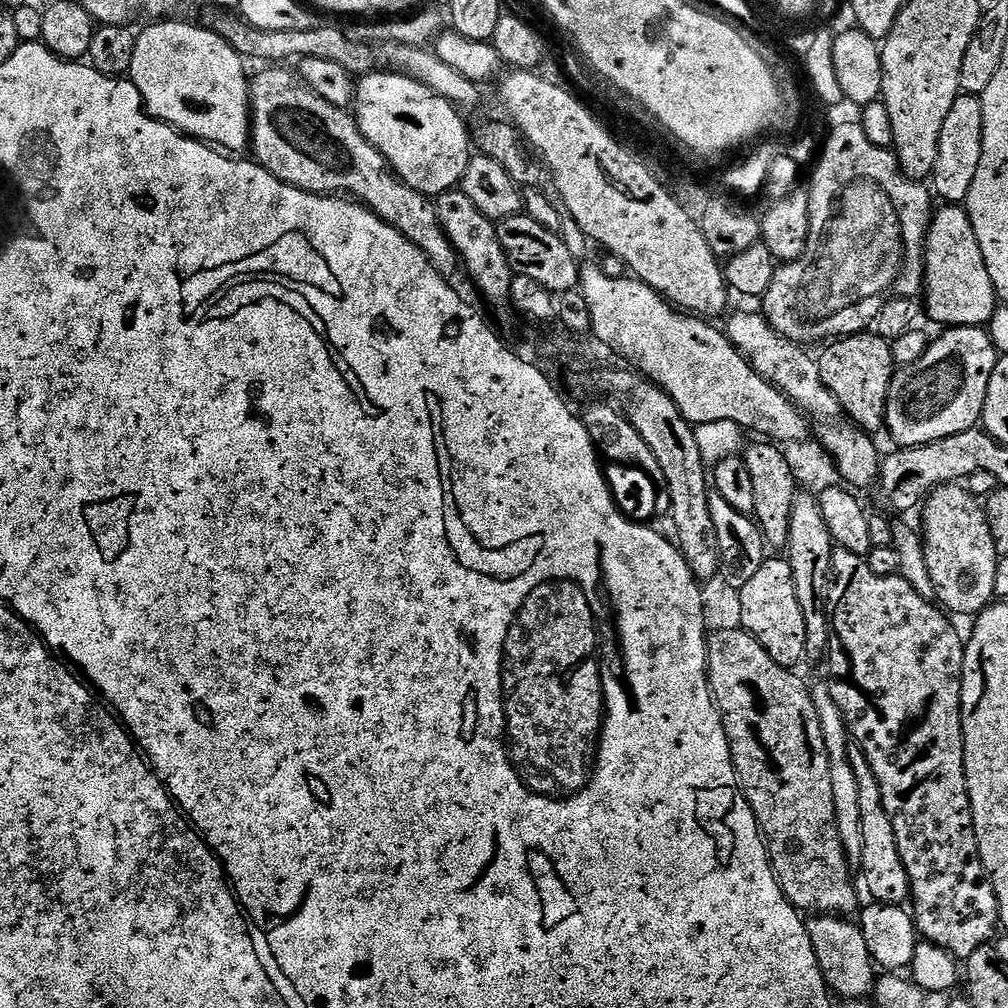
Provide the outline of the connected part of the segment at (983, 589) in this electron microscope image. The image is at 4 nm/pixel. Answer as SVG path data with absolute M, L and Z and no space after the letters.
M960 482L939 485L942 490L942 510L930 524L930 534L922 534L924 562L934 582L936 600L949 613L975 617L984 611L995 597L995 570L997 554L994 538L981 501L976 501Z

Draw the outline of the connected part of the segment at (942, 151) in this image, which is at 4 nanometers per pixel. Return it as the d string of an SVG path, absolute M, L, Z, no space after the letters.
M961 94L956 97L956 101L950 106L950 112L942 122L942 130L938 138L938 152L936 154L936 164L932 167L930 177L931 187L935 195L941 196L944 202L956 206L961 202L967 201L968 191L972 189L974 174L978 174L978 162L982 158L982 106L980 105L980 96L969 96Z

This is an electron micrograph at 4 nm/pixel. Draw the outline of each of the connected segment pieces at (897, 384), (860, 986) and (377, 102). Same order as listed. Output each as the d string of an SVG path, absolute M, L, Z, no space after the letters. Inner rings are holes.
M950 326L945 327L928 344L929 348L917 360L909 359L900 364L901 368L899 365L893 371L888 387L888 401L884 403L884 428L889 437L896 436L896 424L912 424L912 428L916 428L916 424L924 424L924 444L932 444L942 439L940 414L944 414L954 402L958 402L966 386L964 354L956 352L956 348L954 352L944 352L944 346L938 343L946 338L946 334L950 334ZM930 430L934 434L930 434Z
M816 914L807 921L808 937L814 954L818 958L824 982L833 993L844 1000L860 1000L873 991L873 958L869 954L866 941L855 923L847 924L847 919L836 914Z
M392 70L383 71L369 71L355 85L354 119L360 133L384 155L388 167L405 184L425 197L436 198L448 189L455 189L458 165L465 159L464 151L470 148L470 132L460 121L461 113L425 84L397 76Z

